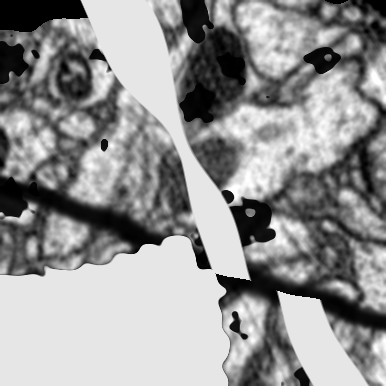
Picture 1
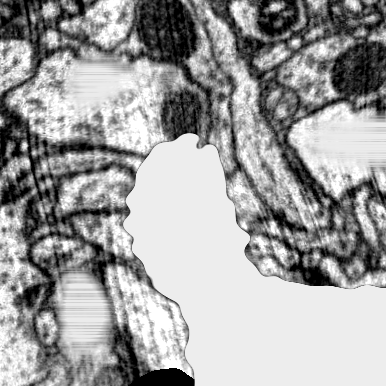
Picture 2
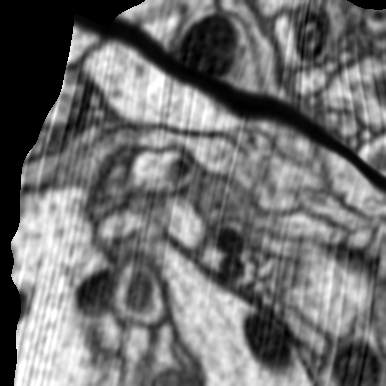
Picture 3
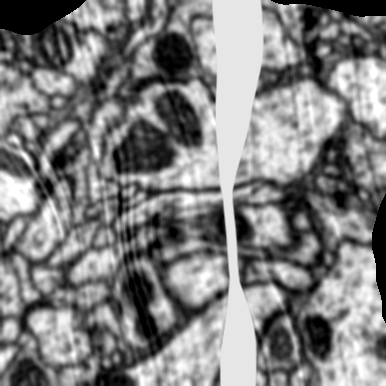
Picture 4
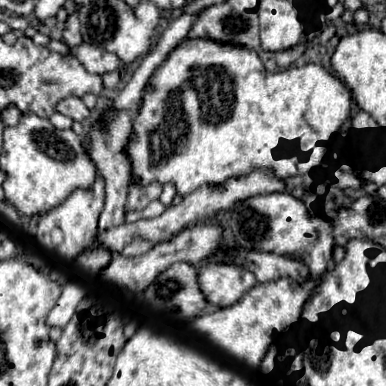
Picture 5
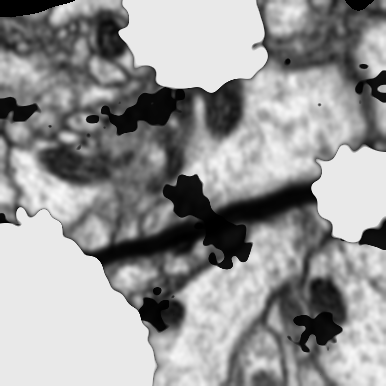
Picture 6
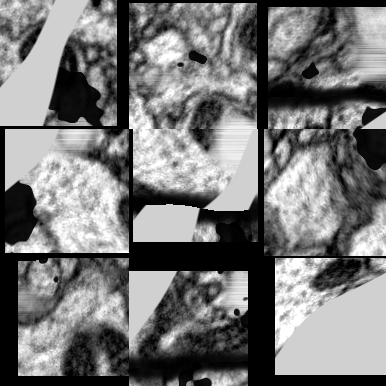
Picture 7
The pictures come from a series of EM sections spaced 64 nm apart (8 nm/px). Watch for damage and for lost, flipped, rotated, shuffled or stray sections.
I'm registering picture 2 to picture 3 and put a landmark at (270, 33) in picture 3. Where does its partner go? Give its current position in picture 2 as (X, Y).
(224, 16)

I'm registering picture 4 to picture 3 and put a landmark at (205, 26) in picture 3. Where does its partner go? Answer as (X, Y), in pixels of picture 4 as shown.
(174, 39)

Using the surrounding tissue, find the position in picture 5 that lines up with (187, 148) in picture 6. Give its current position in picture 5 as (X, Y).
(169, 145)

